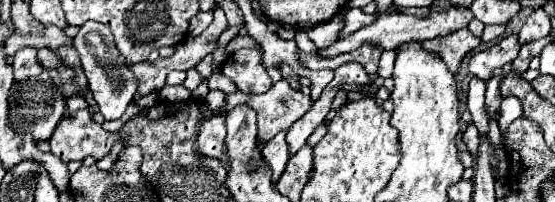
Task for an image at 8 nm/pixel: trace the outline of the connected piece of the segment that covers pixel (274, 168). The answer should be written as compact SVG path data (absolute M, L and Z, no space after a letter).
M287 130L279 132L261 150L265 162L269 164L269 168L273 172L273 186L277 184L277 178L281 178L281 174L285 172L285 162L289 162L289 156L291 156L285 139L286 134Z

